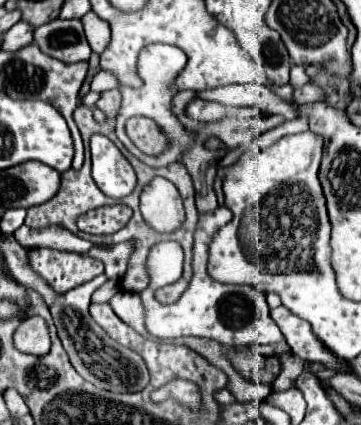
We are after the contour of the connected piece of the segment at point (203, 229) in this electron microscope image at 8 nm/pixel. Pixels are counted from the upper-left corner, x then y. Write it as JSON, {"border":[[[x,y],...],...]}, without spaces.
{"border":[[[218,207],[214,211],[200,215],[198,227],[194,233],[192,279],[176,303],[170,303],[170,305],[158,303],[150,287],[140,293],[140,299],[144,305],[144,325],[152,337],[176,339],[176,337],[194,335],[194,337],[218,341],[222,345],[252,345],[252,343],[266,345],[266,343],[278,343],[284,339],[280,335],[278,325],[268,315],[268,303],[262,293],[246,285],[214,283],[214,279],[210,279],[206,271],[206,249],[210,245],[210,239],[214,237],[214,231],[218,231],[218,227],[226,225],[230,219],[232,219],[232,211],[228,207]]]}

